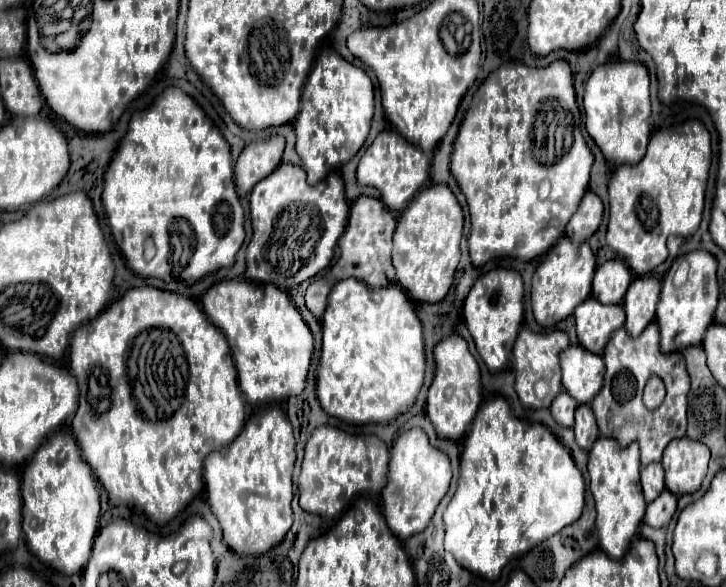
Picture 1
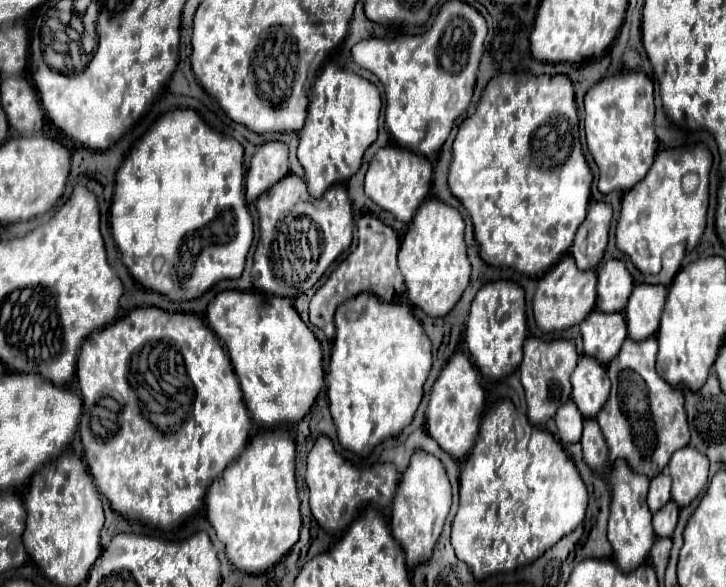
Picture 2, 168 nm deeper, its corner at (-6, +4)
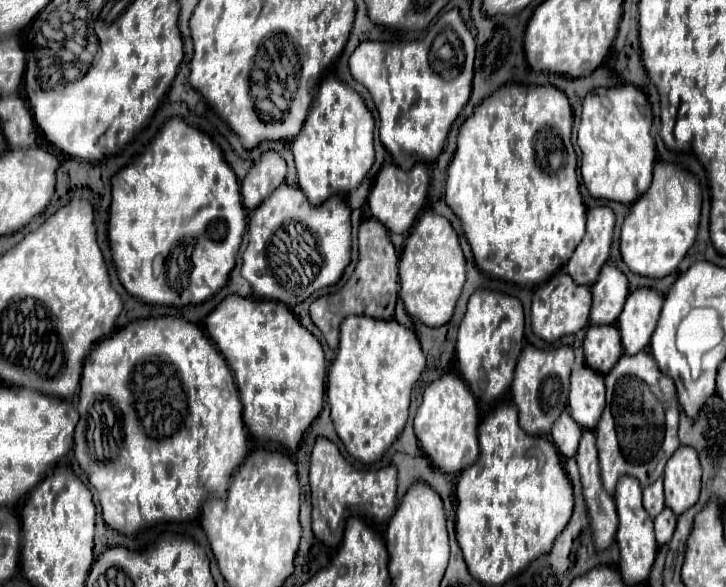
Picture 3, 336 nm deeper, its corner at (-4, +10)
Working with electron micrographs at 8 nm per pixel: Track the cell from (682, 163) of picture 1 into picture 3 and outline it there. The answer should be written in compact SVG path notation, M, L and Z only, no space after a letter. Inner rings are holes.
M657 161L655 169L653 169L651 187L631 203L631 209L629 209L629 213L623 221L623 227L621 227L621 255L623 255L623 261L627 263L627 267L633 273L645 275L645 277L665 277L665 275L677 271L681 259L687 255L687 251L691 249L691 245L695 241L699 215L701 215L699 179L695 175L691 175L689 171L681 169L675 163Z

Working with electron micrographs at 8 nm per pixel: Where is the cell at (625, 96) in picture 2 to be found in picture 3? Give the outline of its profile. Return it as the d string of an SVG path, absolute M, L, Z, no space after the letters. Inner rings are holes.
M619 85L619 87L599 87L593 93L589 93L583 101L583 113L579 121L579 135L577 145L583 151L581 157L581 175L583 181L595 199L613 199L619 203L629 205L635 201L637 195L641 195L651 185L651 173L655 165L655 139L651 135L653 125L653 113L651 105L645 97L645 93L633 85Z

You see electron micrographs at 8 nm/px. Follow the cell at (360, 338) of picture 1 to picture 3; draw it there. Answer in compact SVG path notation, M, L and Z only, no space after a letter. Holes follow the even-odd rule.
M345 317L341 323L341 341L337 347L337 355L331 363L327 375L327 401L331 407L331 419L335 423L335 431L347 447L349 455L371 463L381 459L381 455L389 449L389 445L399 437L405 427L407 411L411 403L411 391L421 371L425 369L425 355L421 351L421 343L415 331L405 325L393 321L377 321L375 317Z

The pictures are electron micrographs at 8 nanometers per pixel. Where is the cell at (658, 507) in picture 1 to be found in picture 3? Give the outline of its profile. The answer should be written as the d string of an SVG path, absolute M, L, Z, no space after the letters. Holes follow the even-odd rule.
M665 507L655 517L655 537L657 537L657 543L659 545L669 543L669 539L673 535L673 529L675 529L675 523L677 523L677 517L675 517L675 513L669 507Z

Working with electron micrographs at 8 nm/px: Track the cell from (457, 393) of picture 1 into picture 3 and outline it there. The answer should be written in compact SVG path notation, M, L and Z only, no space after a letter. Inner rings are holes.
M455 371L443 373L439 379L431 381L425 387L423 403L415 415L415 435L419 439L421 451L431 459L435 467L445 473L459 473L479 455L477 443L477 423L479 423L479 409L477 399L469 389L465 389L465 381Z

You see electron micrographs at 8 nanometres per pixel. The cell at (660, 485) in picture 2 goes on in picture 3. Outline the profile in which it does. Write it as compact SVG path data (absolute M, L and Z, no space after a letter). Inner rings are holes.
M657 479L653 485L647 485L643 489L643 507L645 511L655 517L657 513L661 513L661 509L665 507L665 497L663 497L663 479Z

